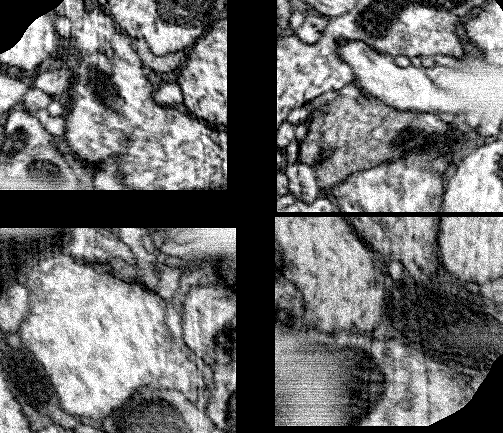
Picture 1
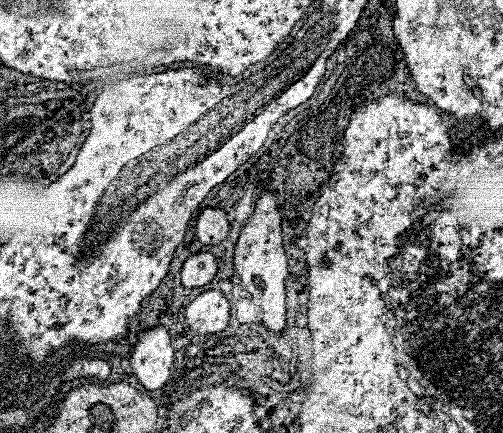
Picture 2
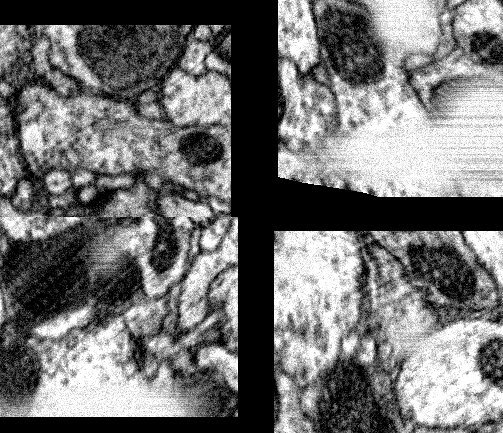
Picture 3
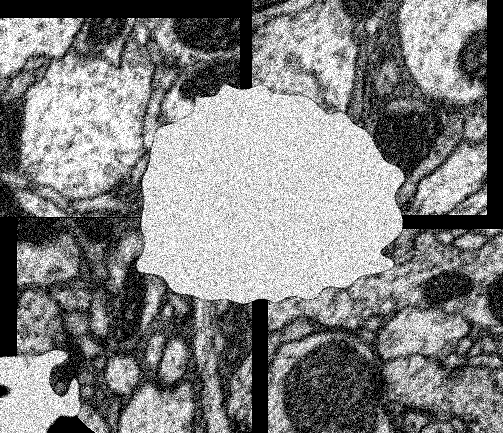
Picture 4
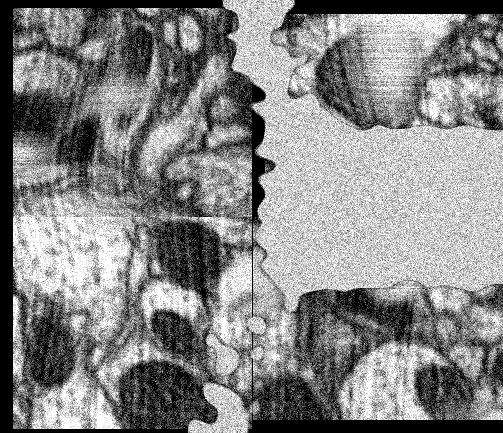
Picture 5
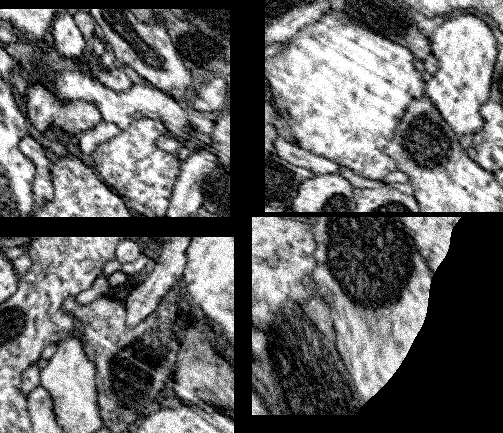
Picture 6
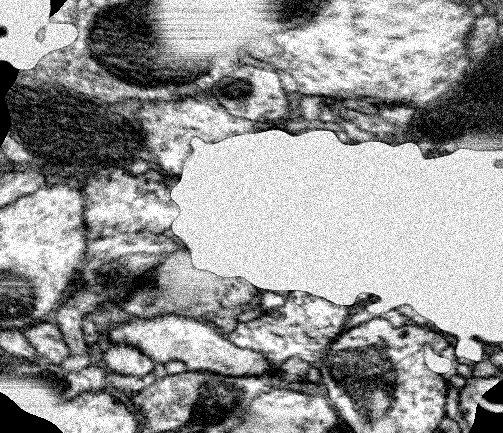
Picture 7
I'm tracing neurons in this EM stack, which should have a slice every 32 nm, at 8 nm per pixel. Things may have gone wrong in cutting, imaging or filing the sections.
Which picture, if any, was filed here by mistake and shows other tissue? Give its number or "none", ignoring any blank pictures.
2

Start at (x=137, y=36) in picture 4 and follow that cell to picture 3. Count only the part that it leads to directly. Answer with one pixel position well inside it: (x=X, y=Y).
(x=417, y=60)

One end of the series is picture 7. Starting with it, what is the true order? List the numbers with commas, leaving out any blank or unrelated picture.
7, 1, 3, 6, 5, 4

